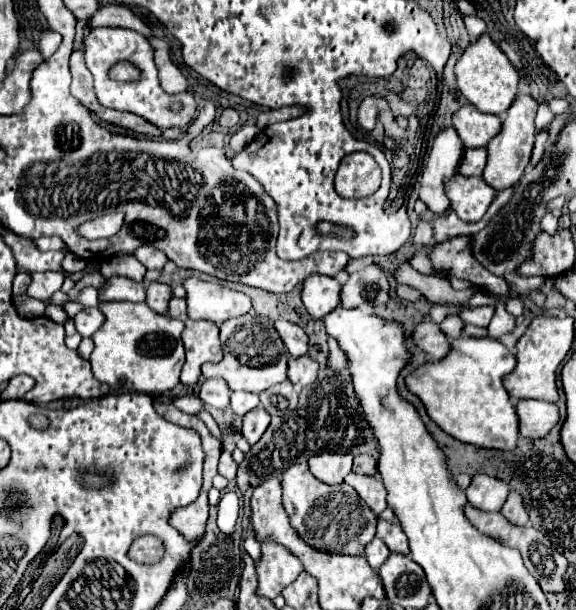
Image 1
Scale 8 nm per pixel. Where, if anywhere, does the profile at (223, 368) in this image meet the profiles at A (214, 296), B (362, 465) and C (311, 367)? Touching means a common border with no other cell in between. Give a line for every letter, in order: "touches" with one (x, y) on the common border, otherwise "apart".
A: touches (235, 317)
B: apart
C: touches (287, 367)

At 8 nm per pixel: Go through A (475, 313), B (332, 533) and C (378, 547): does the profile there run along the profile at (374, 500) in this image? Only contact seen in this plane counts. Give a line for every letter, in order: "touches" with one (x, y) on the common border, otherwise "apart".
A: apart
B: touches (362, 499)
C: apart

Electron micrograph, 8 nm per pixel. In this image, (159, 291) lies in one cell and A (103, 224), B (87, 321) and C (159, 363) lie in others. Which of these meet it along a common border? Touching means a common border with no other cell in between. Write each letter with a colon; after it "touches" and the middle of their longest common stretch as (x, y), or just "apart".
A: apart
B: apart
C: touches (153, 309)

